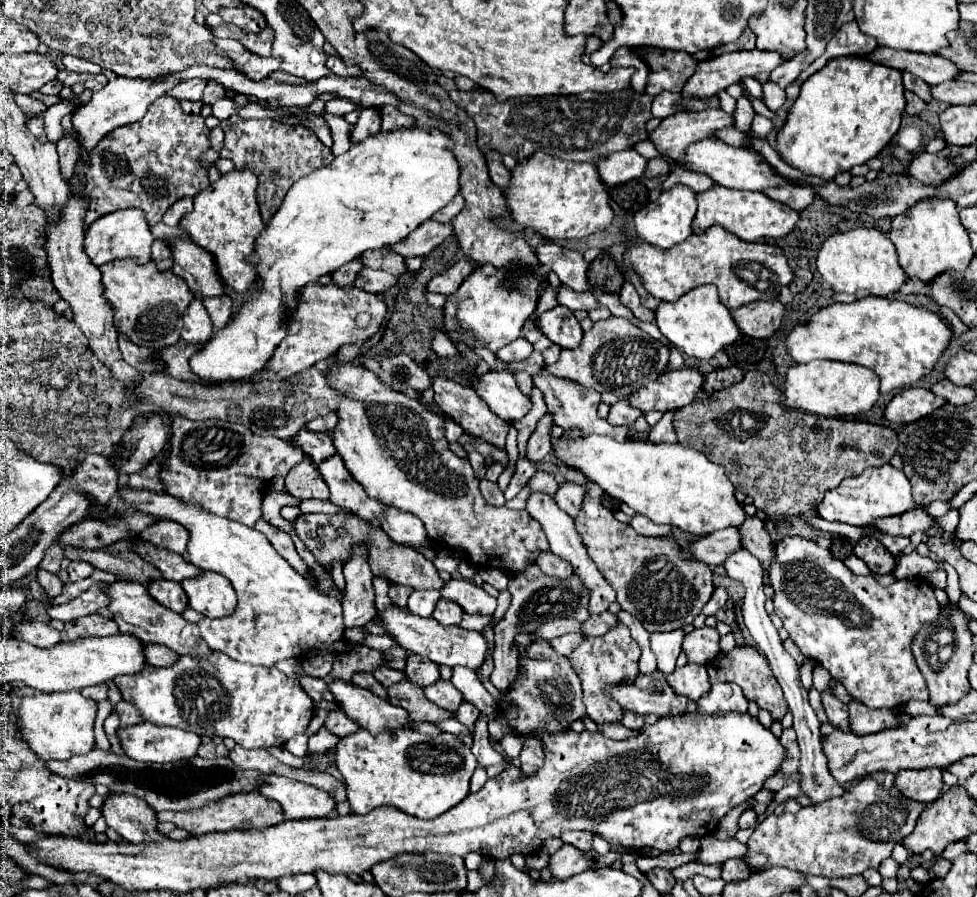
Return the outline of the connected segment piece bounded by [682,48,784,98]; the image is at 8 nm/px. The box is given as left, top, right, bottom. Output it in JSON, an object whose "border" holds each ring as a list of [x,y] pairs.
{"border":[[[744,50],[744,52],[732,52],[732,54],[722,54],[704,62],[698,62],[696,72],[692,80],[684,86],[684,98],[710,98],[716,96],[718,90],[728,88],[730,84],[740,82],[744,76],[754,76],[758,72],[772,72],[776,66],[782,64],[782,54],[780,52],[768,52],[768,50]]]}

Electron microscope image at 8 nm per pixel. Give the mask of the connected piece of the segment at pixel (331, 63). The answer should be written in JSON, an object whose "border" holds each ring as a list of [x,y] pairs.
{"border":[[[330,56],[326,60],[326,66],[328,66],[330,74],[340,76],[340,78],[358,78],[360,76],[360,68],[348,68],[338,56]]]}

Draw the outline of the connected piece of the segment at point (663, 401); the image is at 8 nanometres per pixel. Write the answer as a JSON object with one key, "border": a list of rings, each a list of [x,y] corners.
{"border":[[[670,370],[658,376],[656,382],[650,382],[630,394],[628,402],[632,408],[638,408],[642,412],[678,410],[696,400],[696,394],[702,390],[702,382],[704,376],[698,370]]]}

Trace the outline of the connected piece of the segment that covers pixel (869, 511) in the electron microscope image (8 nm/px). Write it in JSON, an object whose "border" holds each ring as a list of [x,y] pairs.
{"border":[[[890,464],[878,466],[878,468],[866,468],[862,474],[844,478],[838,488],[828,490],[824,500],[816,506],[816,512],[820,518],[828,522],[844,522],[844,524],[854,524],[854,526],[864,526],[872,524],[876,518],[884,516],[898,516],[914,508],[912,500],[912,490],[910,482],[904,476],[902,470],[896,470]]]}

